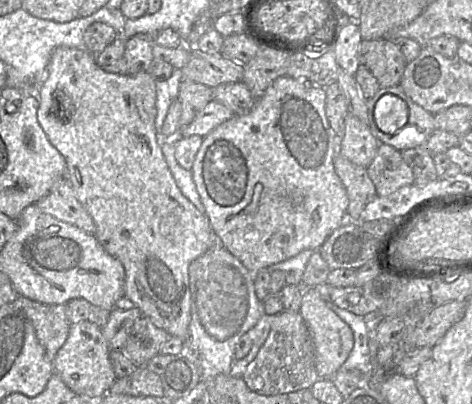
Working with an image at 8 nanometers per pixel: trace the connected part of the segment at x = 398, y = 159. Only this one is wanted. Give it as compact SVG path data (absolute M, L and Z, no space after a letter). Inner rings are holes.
M381 144L367 167L377 196L387 196L399 188L414 183L413 171L403 160L400 151Z

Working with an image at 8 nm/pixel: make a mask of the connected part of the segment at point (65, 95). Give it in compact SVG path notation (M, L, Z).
M59 47L51 54L43 82L34 91L37 94L39 107L37 120L45 132L49 142L60 152L66 161L68 177L71 181L74 193L85 211L92 218L96 232L95 236L103 248L117 258L125 270L124 296L137 307L143 316L157 327L165 330L169 335L178 337L184 341L188 339L189 324L191 320L191 293L189 289L189 267L191 263L202 256L216 243L209 219L205 212L201 213L181 192L167 165L163 155L160 134L155 128L157 115L156 108L156 82L148 72L139 72L135 75L109 73L100 68L95 61L95 54L85 48Z

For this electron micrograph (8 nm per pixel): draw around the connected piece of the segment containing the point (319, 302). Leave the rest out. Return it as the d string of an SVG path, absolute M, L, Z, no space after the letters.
M303 287L299 314L312 338L315 354L316 371L320 379L331 379L348 358L354 345L351 328L333 310L313 287Z

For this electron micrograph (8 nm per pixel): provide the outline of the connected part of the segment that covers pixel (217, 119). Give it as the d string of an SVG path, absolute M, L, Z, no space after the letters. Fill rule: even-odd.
M212 100L189 125L181 128L178 135L180 137L193 135L206 137L215 128L230 120L233 116L234 114L231 110L216 100Z

